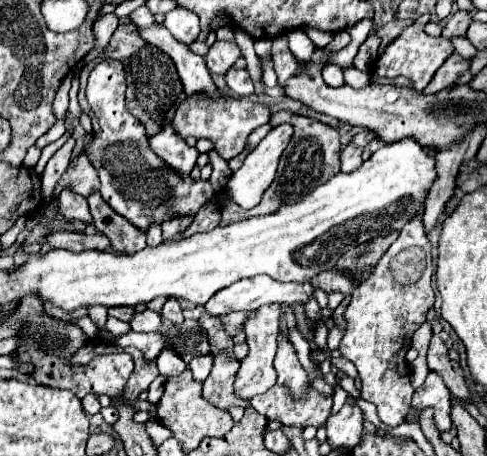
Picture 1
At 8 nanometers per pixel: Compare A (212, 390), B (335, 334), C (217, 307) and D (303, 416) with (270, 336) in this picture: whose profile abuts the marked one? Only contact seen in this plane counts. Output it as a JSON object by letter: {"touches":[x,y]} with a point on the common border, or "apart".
{"A":{"touches":[234,382]},"B":"apart","C":{"touches":[265,305]},"D":{"touches":[263,392]}}

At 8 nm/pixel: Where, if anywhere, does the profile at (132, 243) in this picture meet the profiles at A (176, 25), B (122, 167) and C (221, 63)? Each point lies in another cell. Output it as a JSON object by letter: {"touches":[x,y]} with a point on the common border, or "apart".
{"A":"apart","B":{"touches":[119,213]},"C":"apart"}

